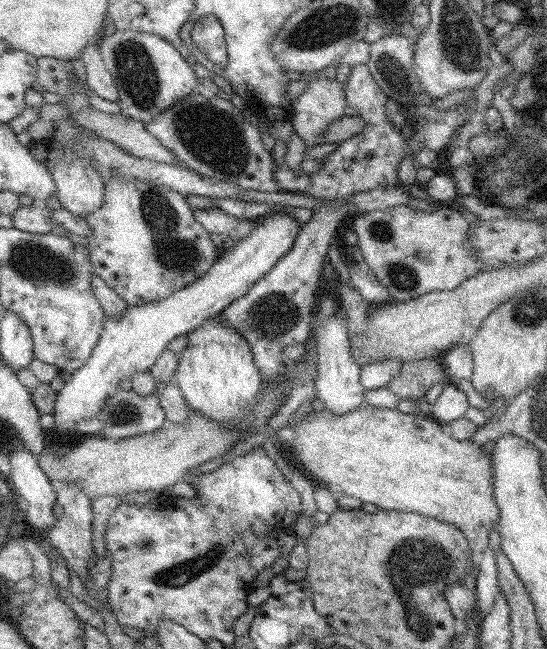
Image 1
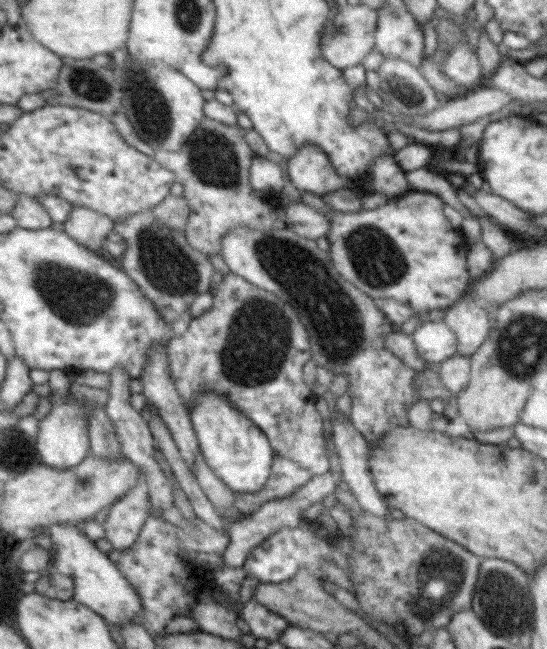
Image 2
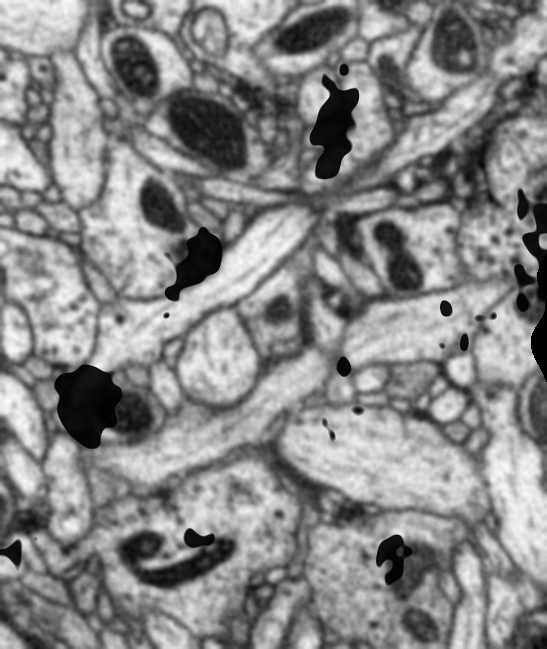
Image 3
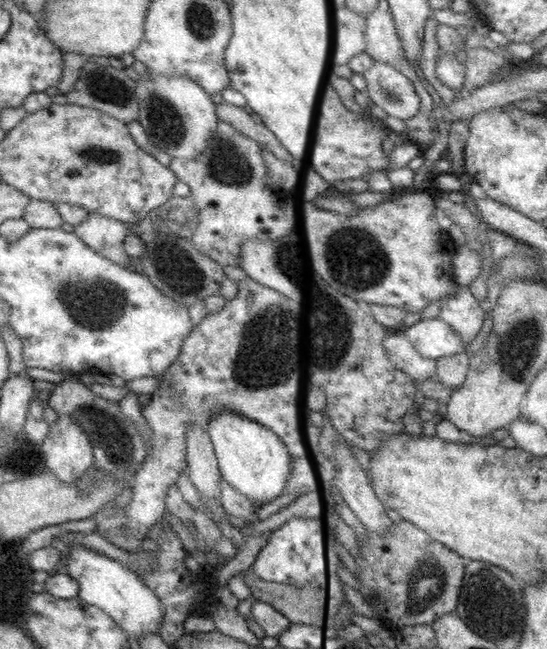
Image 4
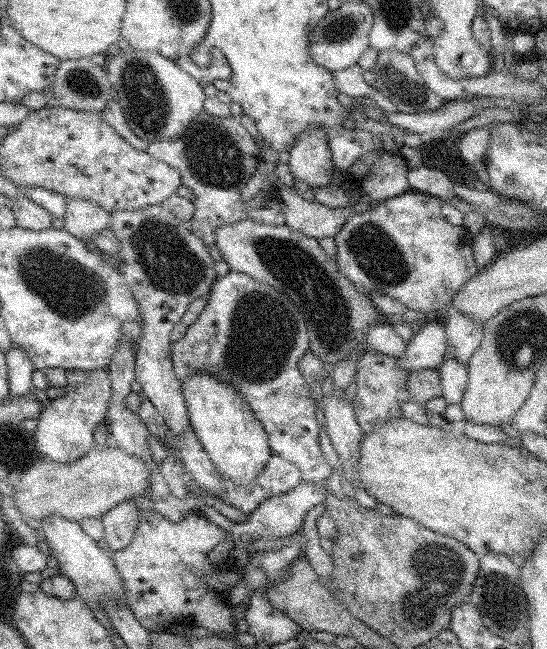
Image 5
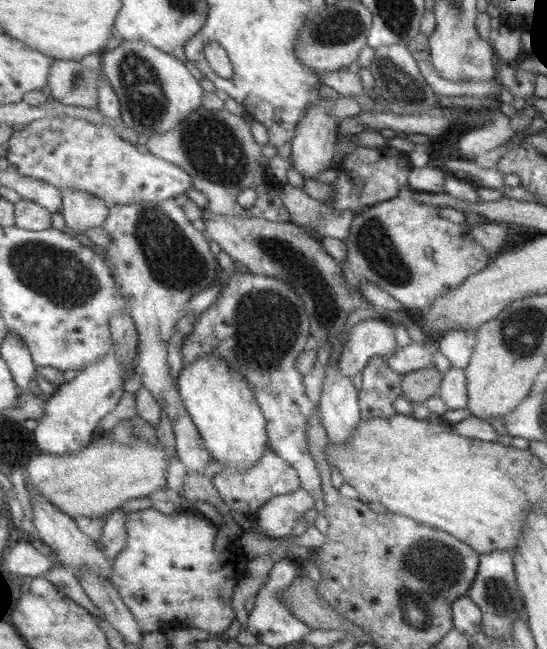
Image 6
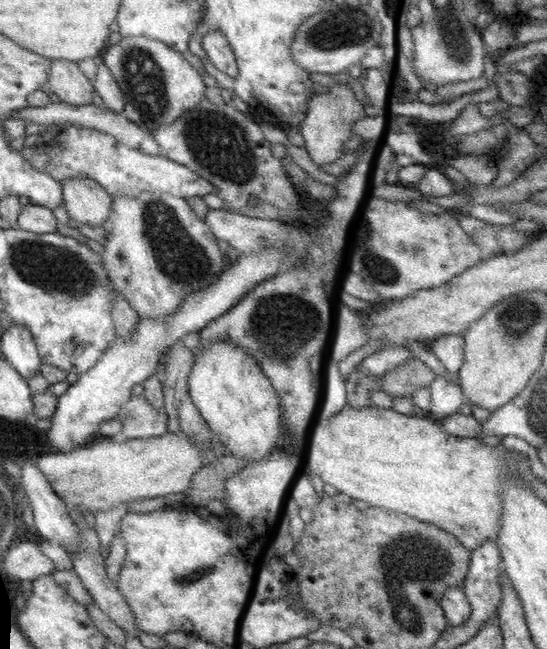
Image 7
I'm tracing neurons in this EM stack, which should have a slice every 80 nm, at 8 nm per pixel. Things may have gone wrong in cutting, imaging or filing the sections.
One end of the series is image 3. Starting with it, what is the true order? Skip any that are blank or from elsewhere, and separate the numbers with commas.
3, 1, 7, 6, 5, 2, 4

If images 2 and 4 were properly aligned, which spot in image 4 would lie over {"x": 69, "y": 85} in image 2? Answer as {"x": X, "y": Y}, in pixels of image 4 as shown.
{"x": 77, "y": 85}

